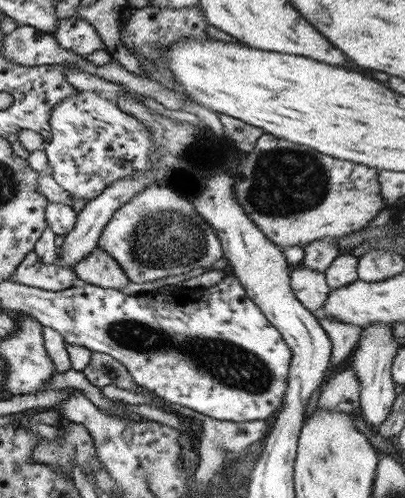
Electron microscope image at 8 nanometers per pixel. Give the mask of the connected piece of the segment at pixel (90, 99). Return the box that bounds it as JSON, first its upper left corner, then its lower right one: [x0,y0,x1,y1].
[41,90,170,202]

